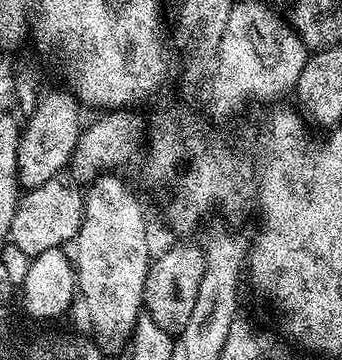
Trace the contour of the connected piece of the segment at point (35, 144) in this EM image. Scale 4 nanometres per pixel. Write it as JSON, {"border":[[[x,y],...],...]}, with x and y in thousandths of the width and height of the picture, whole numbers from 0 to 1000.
{"border":[[[205,250],[149,253],[140,264],[135,256],[117,272],[114,294],[88,311],[91,333],[73,342],[56,378],[56,503],[70,522],[132,514],[205,456],[237,367],[231,308],[237,289]]]}

